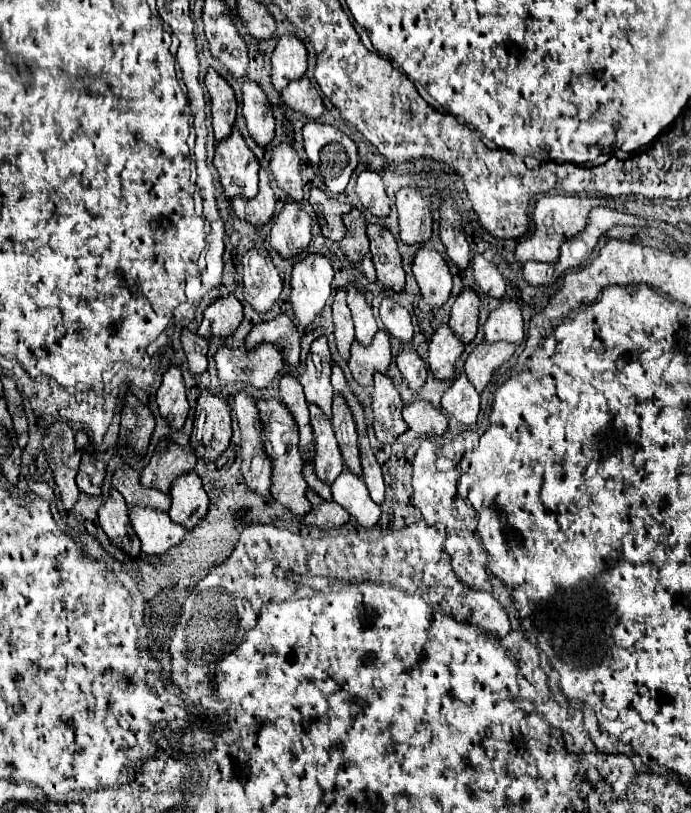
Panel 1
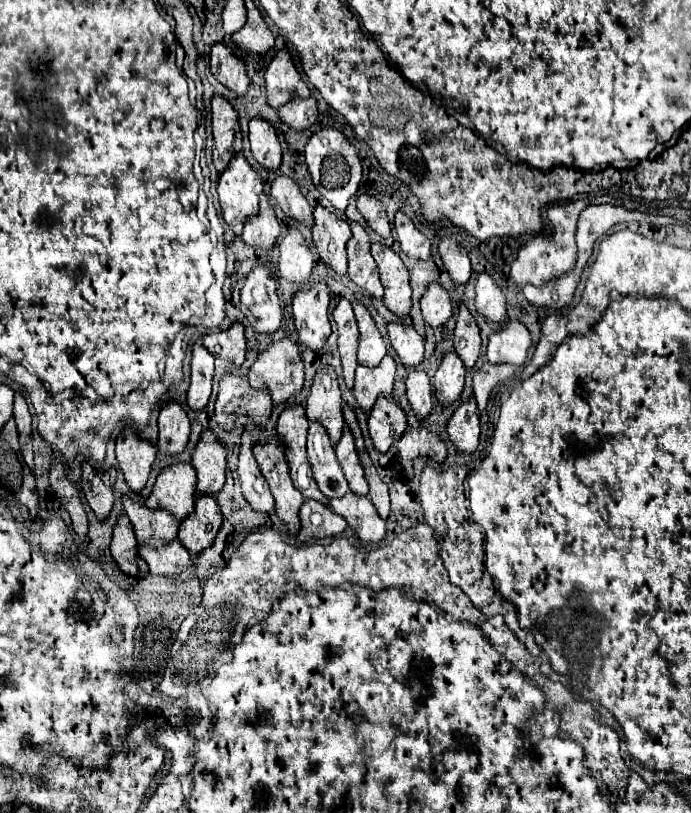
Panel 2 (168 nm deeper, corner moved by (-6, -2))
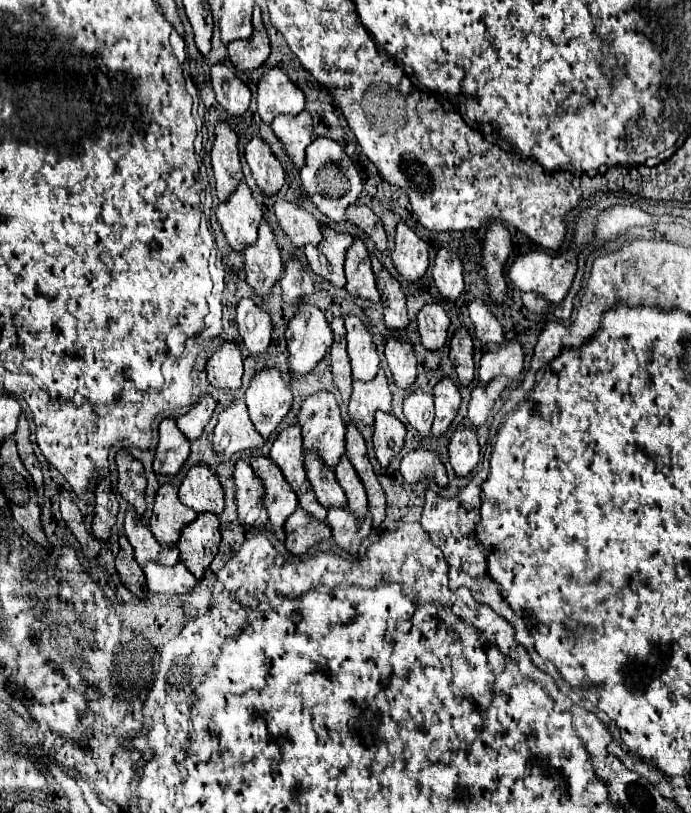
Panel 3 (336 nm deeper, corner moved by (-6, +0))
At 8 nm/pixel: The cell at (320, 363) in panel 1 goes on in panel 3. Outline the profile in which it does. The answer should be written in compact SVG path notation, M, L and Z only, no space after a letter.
M320 391L308 397L298 411L298 425L302 429L304 453L314 453L324 465L334 469L340 457L344 455L344 433L346 433L346 425L340 417L336 397L330 391Z

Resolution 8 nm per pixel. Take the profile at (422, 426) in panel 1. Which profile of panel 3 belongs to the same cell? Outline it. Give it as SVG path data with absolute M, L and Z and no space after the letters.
M412 451L408 453L402 463L400 463L400 473L404 481L408 483L420 483L420 481L430 481L436 483L438 487L446 489L448 487L448 475L440 459L436 457L434 451Z

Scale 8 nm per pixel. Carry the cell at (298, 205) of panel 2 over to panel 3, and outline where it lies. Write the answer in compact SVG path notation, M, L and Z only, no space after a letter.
M278 199L274 203L274 213L276 213L278 225L288 235L292 245L296 245L298 249L302 249L308 243L318 245L322 241L320 225L306 209L298 207L298 205L290 203L290 201Z

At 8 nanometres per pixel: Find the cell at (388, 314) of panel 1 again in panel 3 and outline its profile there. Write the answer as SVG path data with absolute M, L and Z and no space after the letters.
M390 337L386 341L384 355L386 355L386 361L392 371L396 387L402 391L408 391L412 387L412 383L416 381L416 357L414 357L412 345Z

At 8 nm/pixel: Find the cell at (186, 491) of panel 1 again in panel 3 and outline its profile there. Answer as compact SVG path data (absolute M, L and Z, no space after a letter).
M204 513L204 517L196 517L186 529L182 529L178 549L180 549L180 561L186 565L186 569L196 577L202 579L204 571L212 563L214 555L218 553L220 543L220 523L212 513Z

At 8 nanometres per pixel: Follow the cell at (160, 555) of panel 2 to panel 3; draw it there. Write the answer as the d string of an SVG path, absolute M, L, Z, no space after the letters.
M148 563L144 567L144 575L150 593L160 593L168 597L190 593L198 585L196 577L192 577L192 573L188 573L188 569L182 563L176 563L174 567Z

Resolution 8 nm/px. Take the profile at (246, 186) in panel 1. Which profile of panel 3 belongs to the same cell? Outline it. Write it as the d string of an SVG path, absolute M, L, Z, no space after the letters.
M246 181L240 183L240 187L236 189L236 193L232 193L228 203L218 205L216 219L226 235L228 245L236 253L244 253L246 247L256 243L258 225L262 221L262 209L252 199Z

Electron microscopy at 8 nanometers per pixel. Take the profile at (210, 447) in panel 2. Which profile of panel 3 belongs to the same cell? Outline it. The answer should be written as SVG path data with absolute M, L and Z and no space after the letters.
M208 465L190 467L178 495L180 501L196 513L220 515L224 511L224 489Z

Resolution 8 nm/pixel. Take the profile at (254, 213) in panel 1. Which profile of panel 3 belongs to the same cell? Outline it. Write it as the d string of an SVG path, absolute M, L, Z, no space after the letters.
M268 221L260 223L256 245L250 245L244 253L244 271L246 283L256 291L258 299L266 299L282 275L280 249Z

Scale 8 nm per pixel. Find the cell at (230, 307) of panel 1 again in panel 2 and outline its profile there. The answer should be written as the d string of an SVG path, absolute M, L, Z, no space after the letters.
M240 321L232 323L232 327L228 327L222 333L206 335L202 339L202 343L208 351L212 351L220 359L230 359L236 365L240 365L244 361L246 337L244 337L244 325Z

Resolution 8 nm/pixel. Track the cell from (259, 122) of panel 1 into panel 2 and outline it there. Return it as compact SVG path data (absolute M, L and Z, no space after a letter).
M254 117L250 121L250 147L256 161L262 167L278 169L282 161L282 149L278 141L278 133L274 125L262 117Z

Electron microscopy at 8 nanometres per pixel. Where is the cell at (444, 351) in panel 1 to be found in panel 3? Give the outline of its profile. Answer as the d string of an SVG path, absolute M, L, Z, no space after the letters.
M442 379L434 387L434 403L436 403L436 417L434 417L434 425L432 425L432 437L440 437L450 429L450 425L460 409L458 385L452 379Z

